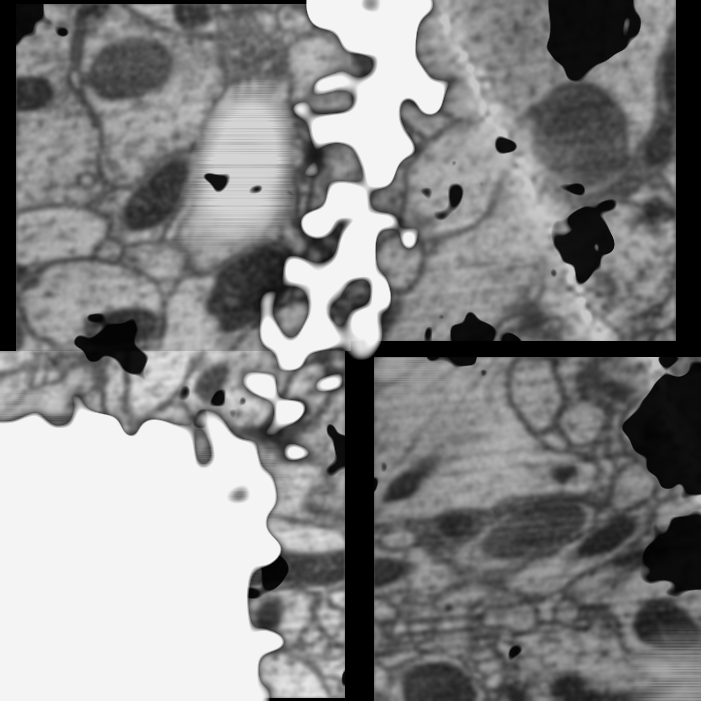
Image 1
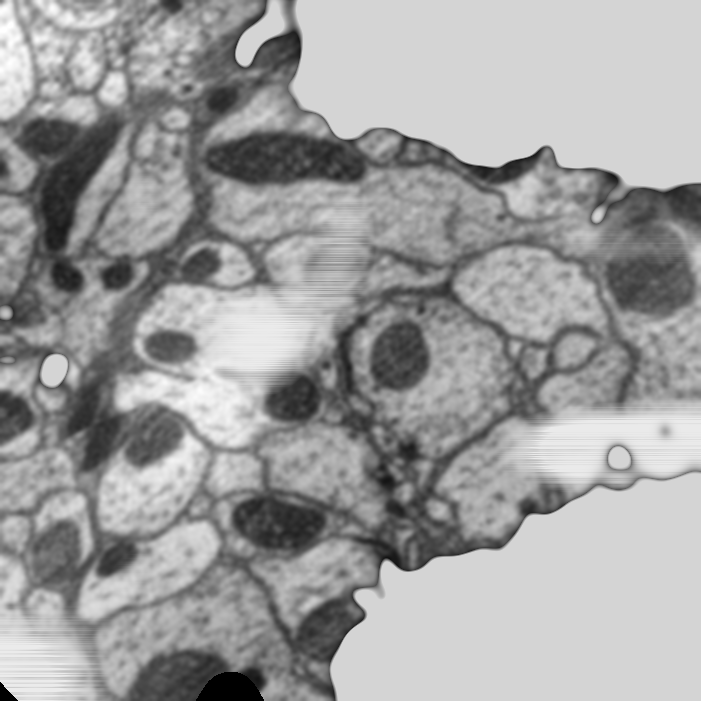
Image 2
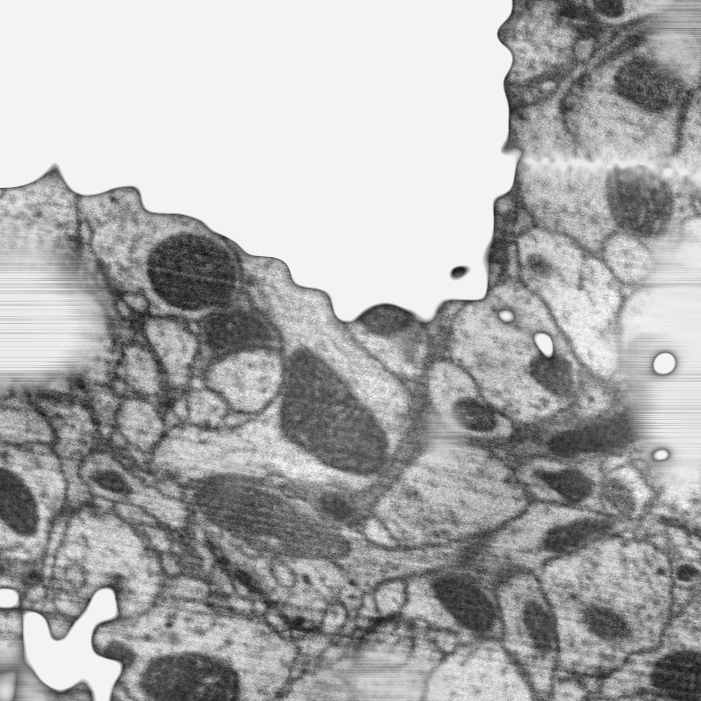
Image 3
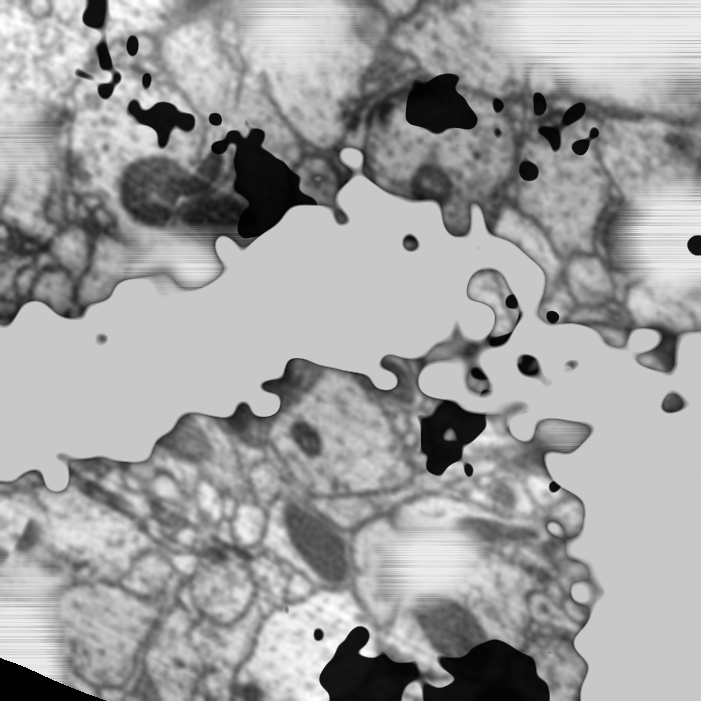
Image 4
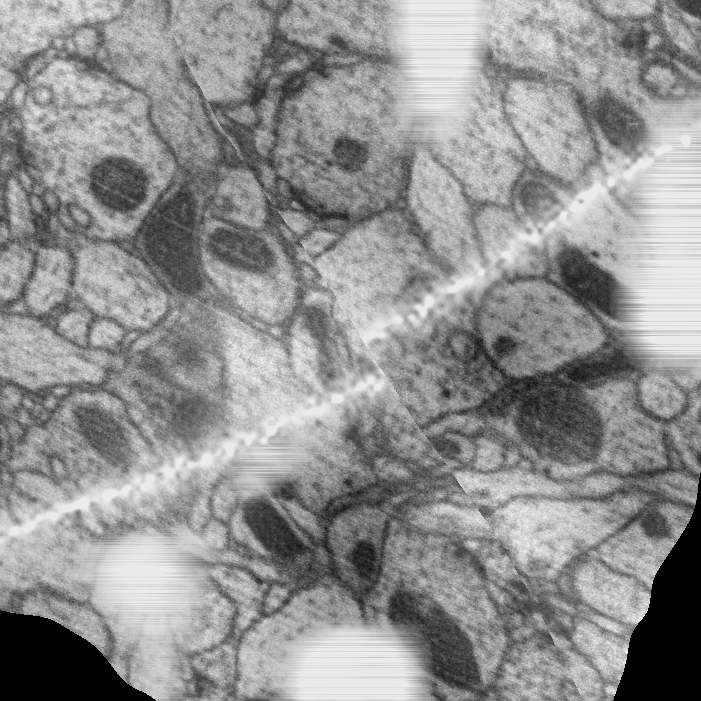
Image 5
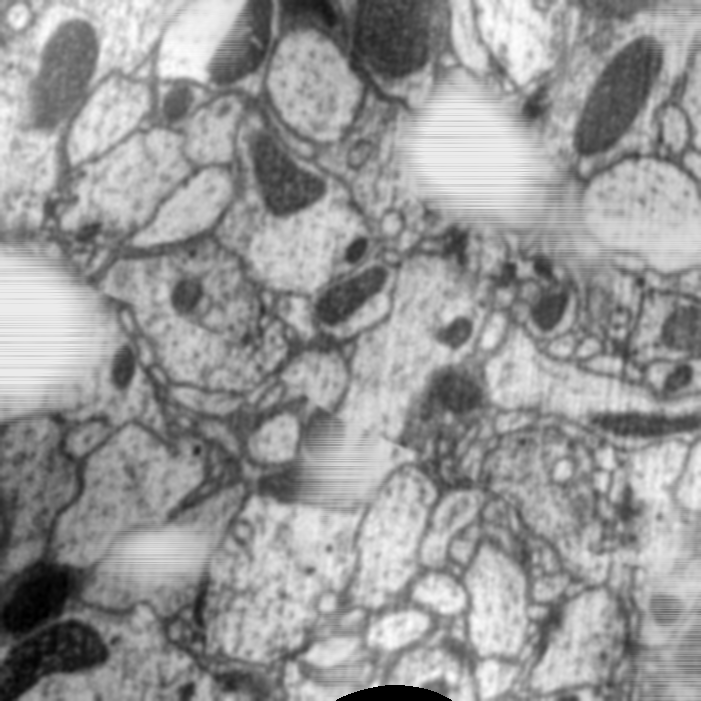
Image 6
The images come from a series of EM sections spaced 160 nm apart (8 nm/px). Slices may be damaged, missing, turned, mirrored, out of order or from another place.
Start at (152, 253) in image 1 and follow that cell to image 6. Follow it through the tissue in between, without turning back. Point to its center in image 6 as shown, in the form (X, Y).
(210, 132)

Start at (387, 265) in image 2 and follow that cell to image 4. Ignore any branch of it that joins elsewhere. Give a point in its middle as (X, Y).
(317, 192)

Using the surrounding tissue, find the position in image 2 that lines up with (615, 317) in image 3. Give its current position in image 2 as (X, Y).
(212, 424)

